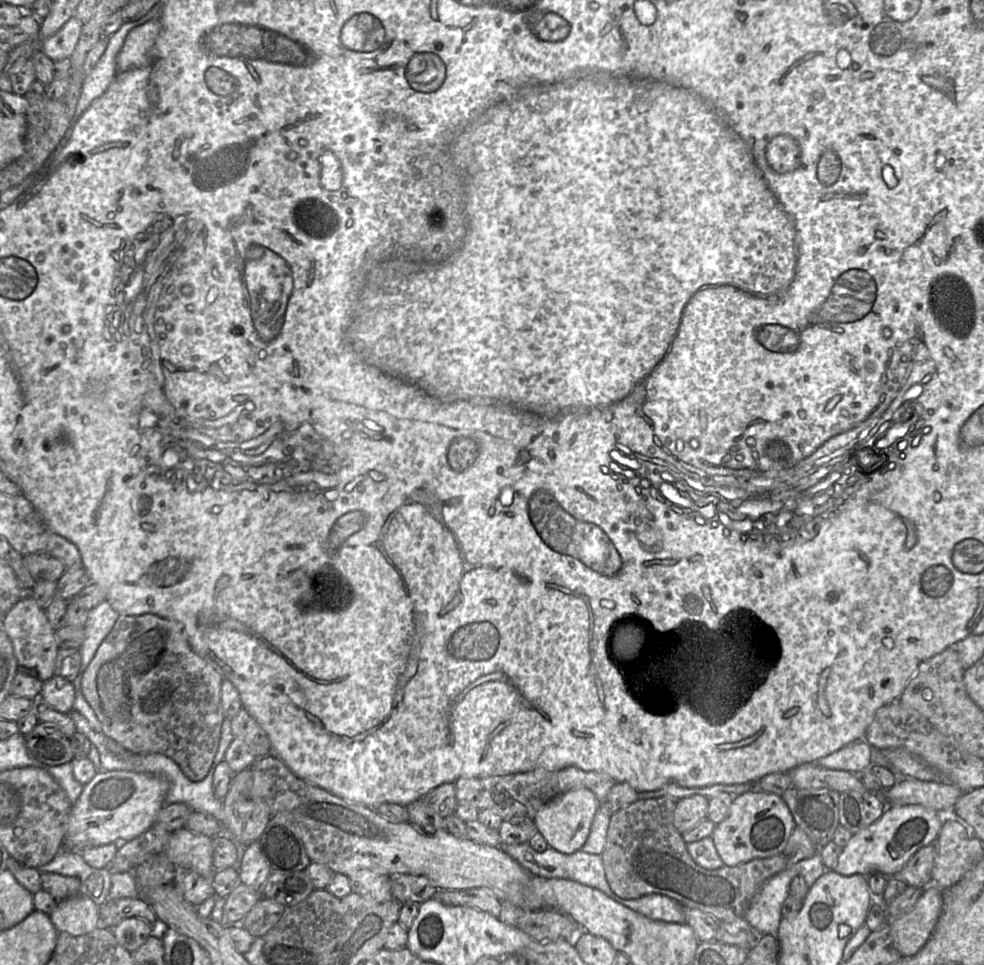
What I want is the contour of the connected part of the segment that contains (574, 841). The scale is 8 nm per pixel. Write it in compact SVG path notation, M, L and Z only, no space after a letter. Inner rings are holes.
M587 788L570 790L543 805L537 812L534 822L550 848L572 854L581 850L585 844L599 807L600 801L591 790Z

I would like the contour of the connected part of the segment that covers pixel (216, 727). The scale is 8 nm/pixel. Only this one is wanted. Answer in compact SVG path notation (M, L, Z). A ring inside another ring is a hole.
M155 614L119 615L113 628L98 647L94 657L82 674L82 693L101 723L102 733L133 753L164 754L172 758L183 773L194 782L203 780L209 772L218 750L221 726L225 719L221 701L222 672L210 661L196 654L186 636L183 626L174 620Z

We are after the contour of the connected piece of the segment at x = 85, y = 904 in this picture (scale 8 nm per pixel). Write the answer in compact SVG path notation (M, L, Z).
M78 893L58 901L49 917L58 932L81 936L99 927L99 906Z

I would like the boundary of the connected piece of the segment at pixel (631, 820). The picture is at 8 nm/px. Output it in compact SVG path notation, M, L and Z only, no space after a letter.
M660 797L637 800L612 814L608 827L606 845L601 854L606 879L610 888L623 899L636 899L649 894L662 894L677 900L684 907L710 914L719 922L730 922L743 917L752 899L764 883L788 867L783 853L754 859L749 862L708 870L699 866L690 856L686 842L673 825L678 799Z

